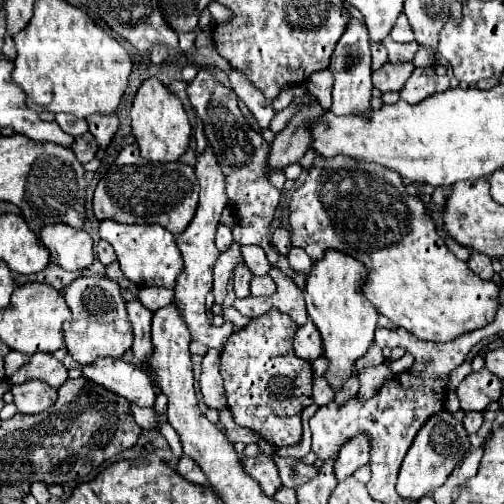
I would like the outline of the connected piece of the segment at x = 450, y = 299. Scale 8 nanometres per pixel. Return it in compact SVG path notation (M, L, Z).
M347 157L321 159L309 169L309 175L289 203L291 245L301 247L315 261L327 249L355 255L365 263L369 275L363 287L365 297L393 325L407 329L423 341L451 341L463 333L471 333L489 325L499 309L499 287L495 281L483 281L471 273L469 265L457 259L437 235L431 217L425 215L421 199L405 193L405 185L397 173L377 163L353 161Z

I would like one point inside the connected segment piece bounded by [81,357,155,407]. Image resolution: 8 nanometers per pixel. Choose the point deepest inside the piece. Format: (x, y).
(120, 377)

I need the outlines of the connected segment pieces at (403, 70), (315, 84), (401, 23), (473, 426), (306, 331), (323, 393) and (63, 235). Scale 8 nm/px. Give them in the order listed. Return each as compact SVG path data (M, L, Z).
M405 61L405 63L385 63L379 69L373 71L373 85L379 91L399 91L409 75L413 73L415 65Z
M329 69L325 71L317 71L309 77L309 81L305 83L309 93L313 93L319 99L319 105L323 109L331 107L331 87L333 87L333 75Z
M403 13L399 15L399 19L391 31L391 39L397 43L411 43L413 41L413 29L409 27L409 21Z
M465 413L465 417L463 417L463 425L465 425L467 433L479 431L481 423L483 423L483 413Z
M307 321L303 327L297 329L295 333L295 353L305 359L305 361L315 361L317 357L323 355L323 341L319 341L319 329Z
M317 377L315 379L315 385L313 385L313 401L317 405L325 405L333 399L333 393L331 393L331 387L327 385L327 381L323 381L323 377Z
M53 225L43 227L39 237L49 249L51 261L65 271L83 271L95 259L93 241L85 231L71 229L69 225Z

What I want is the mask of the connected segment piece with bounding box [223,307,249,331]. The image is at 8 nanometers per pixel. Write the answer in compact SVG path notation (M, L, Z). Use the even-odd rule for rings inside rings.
M225 307L225 311L223 311L223 319L233 325L233 331L239 331L239 329L243 329L243 327L249 323L247 317L243 317L243 315L237 313L237 311L227 311L227 307Z

